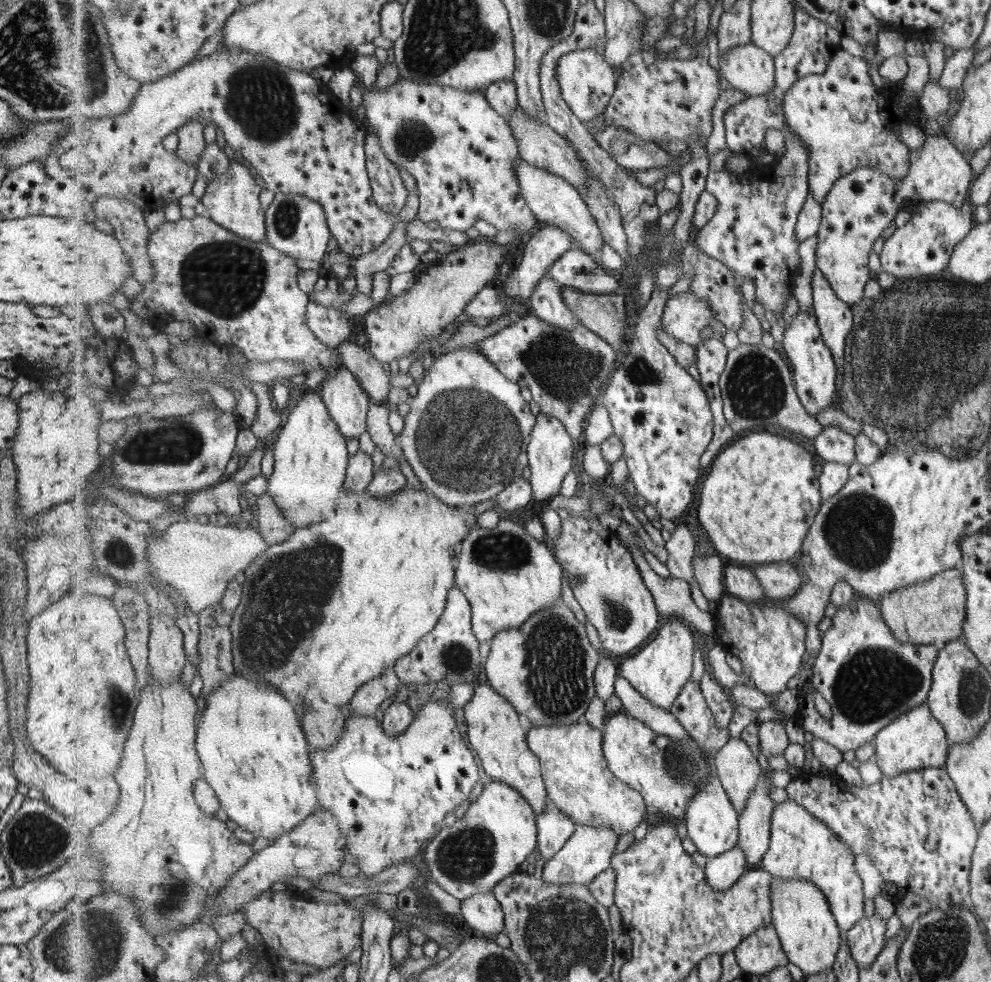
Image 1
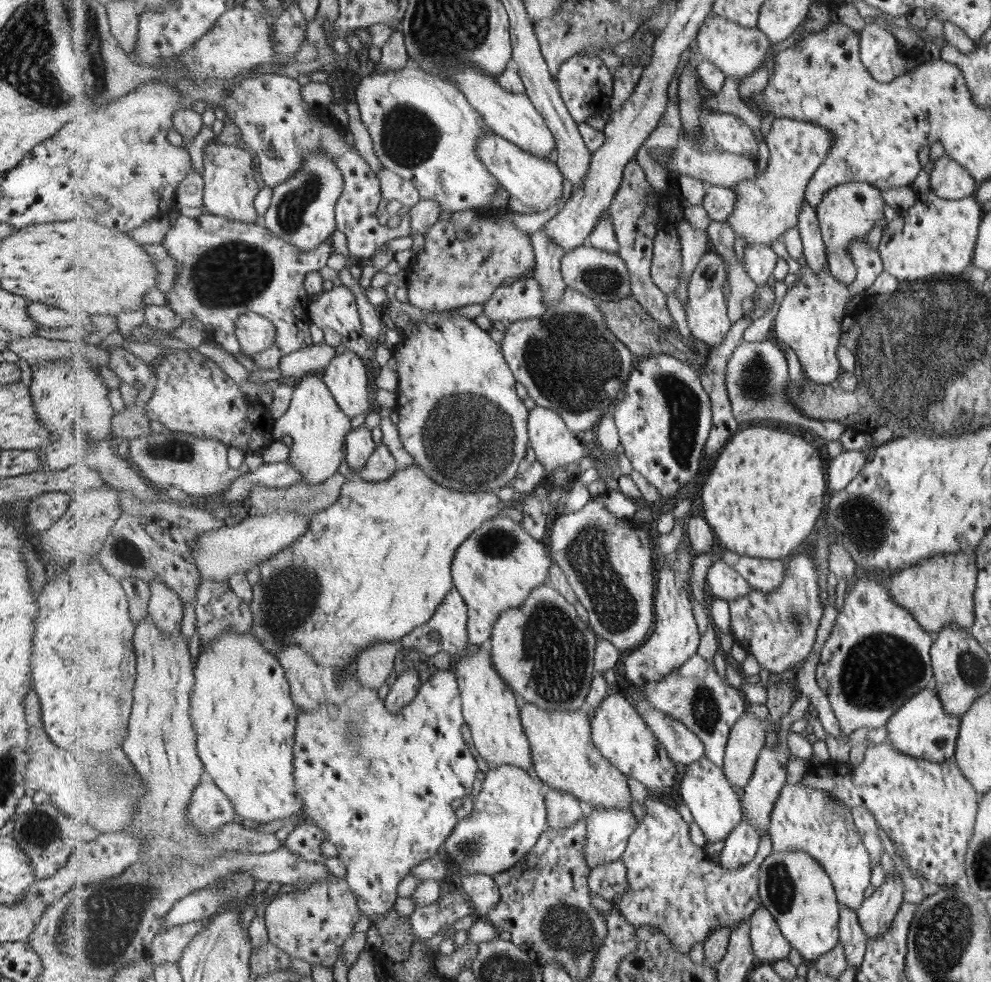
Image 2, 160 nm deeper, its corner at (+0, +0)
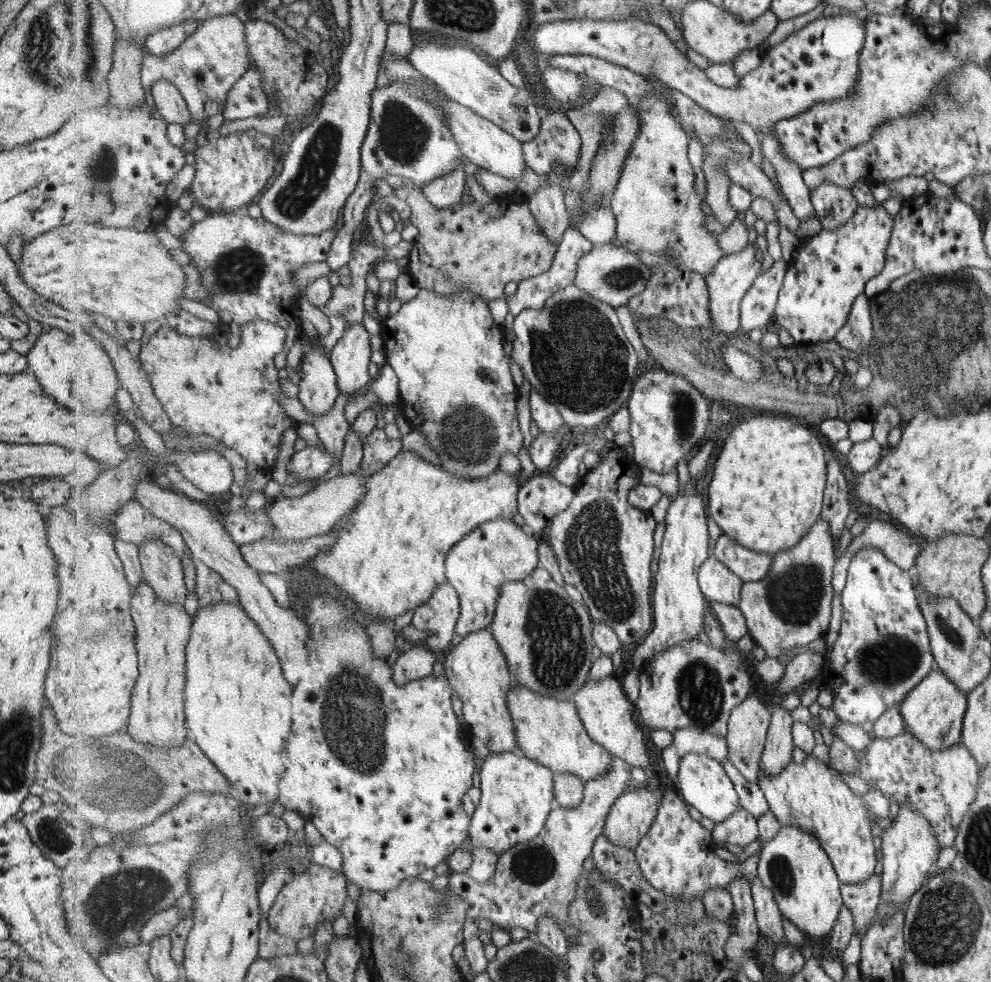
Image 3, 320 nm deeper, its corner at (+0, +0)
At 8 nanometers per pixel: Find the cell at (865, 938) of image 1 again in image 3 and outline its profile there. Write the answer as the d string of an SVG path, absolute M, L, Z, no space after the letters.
M909 805L899 808L898 815L889 828L885 829L879 839L883 859L883 888L881 902L885 904L903 904L910 901L920 888L921 880L927 873L935 872L937 863L937 839L933 836L932 826L928 820Z

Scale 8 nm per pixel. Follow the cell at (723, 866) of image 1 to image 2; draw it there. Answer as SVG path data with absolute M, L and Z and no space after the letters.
M744 819L724 842L725 846L720 852L718 865L727 870L737 870L750 864L760 848L761 838L757 832L758 830Z

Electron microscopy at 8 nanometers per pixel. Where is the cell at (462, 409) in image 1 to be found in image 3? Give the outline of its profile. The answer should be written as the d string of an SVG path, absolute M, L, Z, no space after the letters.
M420 289L413 299L402 304L401 310L397 314L389 314L385 319L380 320L380 324L384 344L382 353L386 356L386 363L394 369L399 378L401 413L411 425L412 430L417 430L423 435L435 453L439 455L439 465L443 465L450 473L458 474L460 477L482 479L496 472L503 454L507 454L507 452L519 454L519 450L523 448L523 434L519 430L519 420L517 420L519 394L518 388L513 382L513 374L511 374L510 356L507 356L507 352L503 348L503 340L510 338L511 334L503 330L503 325L495 322L493 314L489 310L489 300L480 297L480 294L473 290L459 291L454 295L442 295L427 289Z

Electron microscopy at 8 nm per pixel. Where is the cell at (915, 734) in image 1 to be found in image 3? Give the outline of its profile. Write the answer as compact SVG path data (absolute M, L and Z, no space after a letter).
M934 667L916 688L905 697L905 702L902 702L901 708L908 726L907 732L915 734L930 749L947 749L948 746L955 745L960 740L963 716L967 708L967 694L960 691L941 670Z

